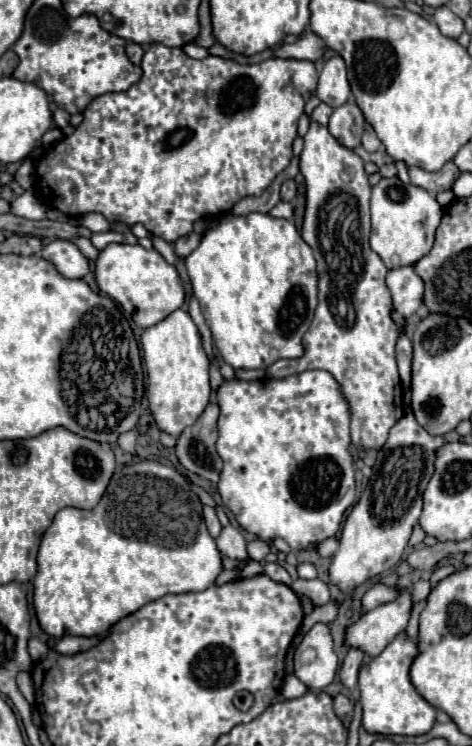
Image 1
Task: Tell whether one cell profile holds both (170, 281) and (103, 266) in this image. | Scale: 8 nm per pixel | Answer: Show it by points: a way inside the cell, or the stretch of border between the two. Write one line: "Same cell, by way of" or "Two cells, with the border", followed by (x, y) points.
Same cell, by way of (170, 277), (151, 272), (115, 256)

